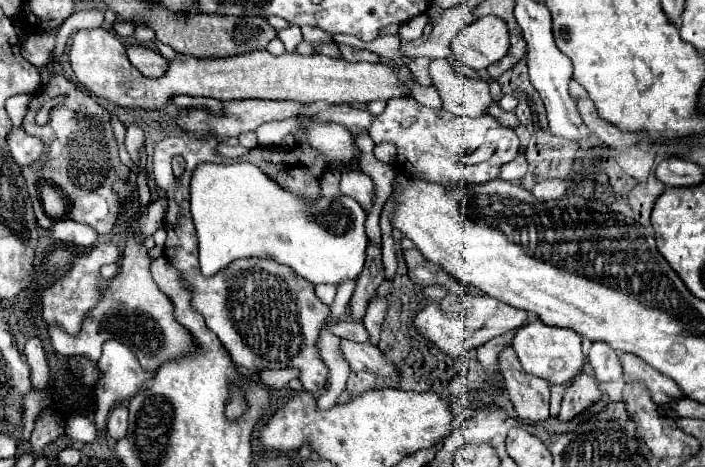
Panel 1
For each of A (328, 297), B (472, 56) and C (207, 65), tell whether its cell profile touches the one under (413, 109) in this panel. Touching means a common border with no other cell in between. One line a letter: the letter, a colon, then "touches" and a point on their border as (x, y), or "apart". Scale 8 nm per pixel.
A: apart
B: apart
C: touches (398, 97)

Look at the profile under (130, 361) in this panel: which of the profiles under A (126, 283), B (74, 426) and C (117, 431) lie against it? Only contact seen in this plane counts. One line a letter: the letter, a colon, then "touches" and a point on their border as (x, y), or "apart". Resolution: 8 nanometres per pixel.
A: touches (131, 350)
B: touches (96, 430)
C: touches (108, 415)

